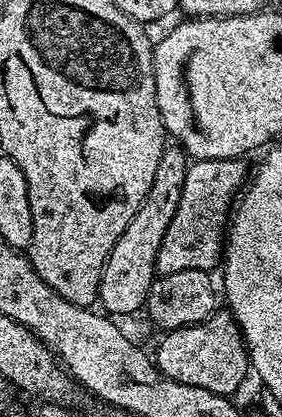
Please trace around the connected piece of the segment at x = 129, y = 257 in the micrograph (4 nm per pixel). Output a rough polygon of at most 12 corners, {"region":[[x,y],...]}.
{"region":[[166,146],[145,203],[105,262],[110,316],[148,304],[190,160]]}

